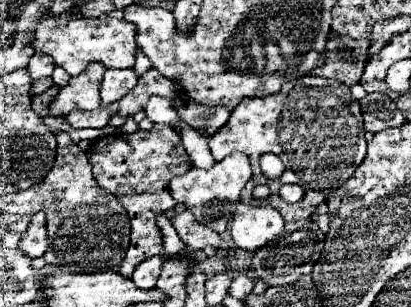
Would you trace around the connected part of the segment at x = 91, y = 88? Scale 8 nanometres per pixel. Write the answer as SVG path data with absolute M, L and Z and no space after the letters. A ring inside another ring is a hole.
M91 66L87 74L71 78L67 88L61 88L59 94L53 98L49 106L51 116L67 116L73 108L99 108L101 106L99 86L103 74L105 74L103 66Z

